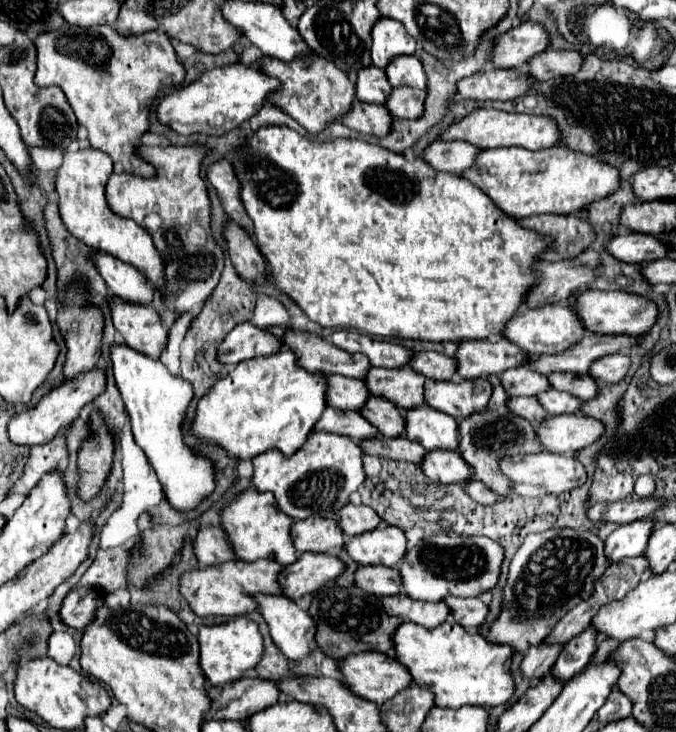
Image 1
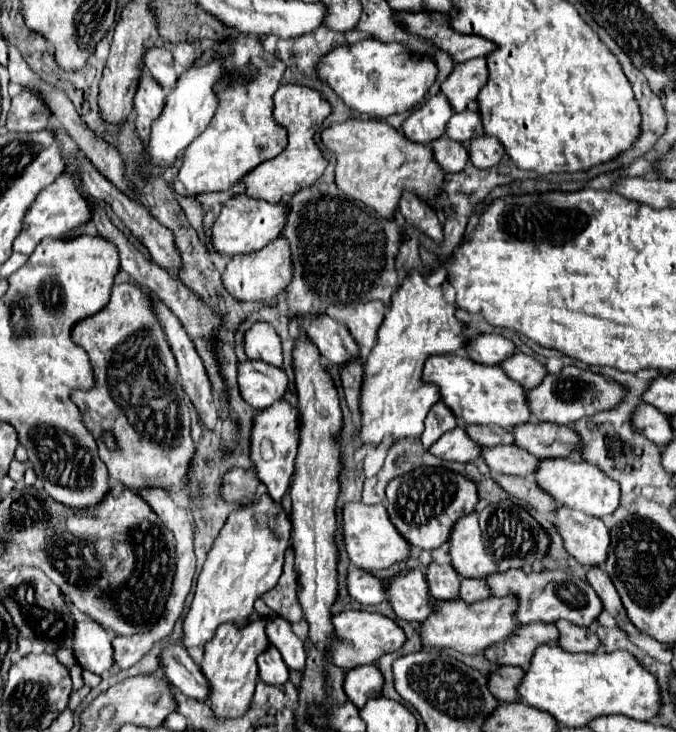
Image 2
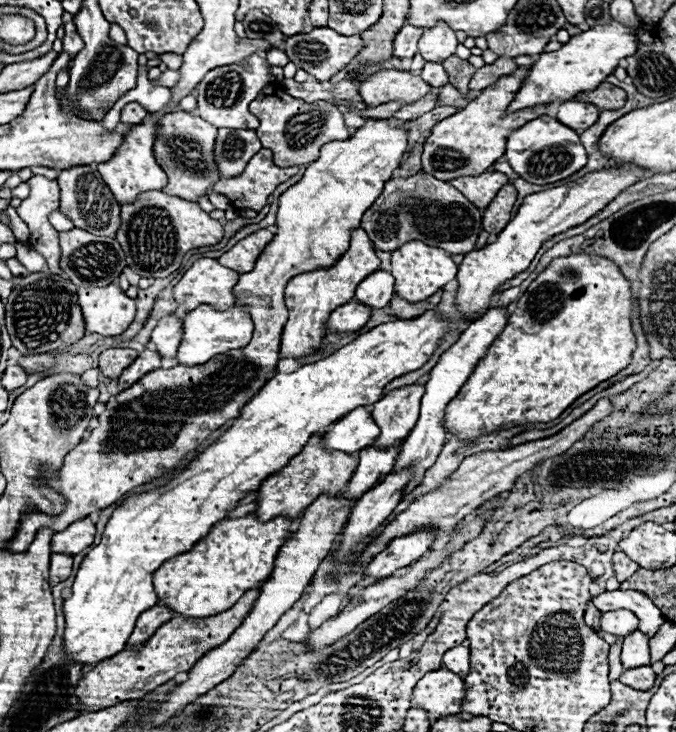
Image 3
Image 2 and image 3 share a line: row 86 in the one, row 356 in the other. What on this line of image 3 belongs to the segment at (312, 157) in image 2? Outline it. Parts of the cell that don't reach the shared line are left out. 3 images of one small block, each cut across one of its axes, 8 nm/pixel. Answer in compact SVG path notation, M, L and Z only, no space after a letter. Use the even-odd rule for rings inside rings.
M362 228L352 232L350 248L340 256L340 260L328 270L314 270L300 276L294 276L286 286L286 308L290 318L282 332L280 358L304 358L320 350L322 338L326 336L328 316L342 304L348 304L354 298L356 286L374 270L378 270L380 260L374 252L374 246Z

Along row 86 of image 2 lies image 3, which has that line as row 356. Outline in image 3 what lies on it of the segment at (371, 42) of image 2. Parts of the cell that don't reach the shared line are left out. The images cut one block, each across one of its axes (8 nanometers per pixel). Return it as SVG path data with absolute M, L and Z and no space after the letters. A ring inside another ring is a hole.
M428 310L410 320L380 324L330 358L290 374L278 372L240 410L234 424L184 470L164 486L126 498L110 516L100 544L82 560L72 594L64 600L64 656L86 666L122 652L136 618L158 604L152 578L162 562L202 540L248 492L258 490L270 474L290 462L312 434L324 432L358 406L378 402L388 382L424 366L446 330L448 324Z

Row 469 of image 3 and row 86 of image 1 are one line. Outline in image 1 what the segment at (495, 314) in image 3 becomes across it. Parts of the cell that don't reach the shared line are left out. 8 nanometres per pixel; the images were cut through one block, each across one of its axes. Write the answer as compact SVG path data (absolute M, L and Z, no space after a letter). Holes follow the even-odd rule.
M396 56L386 68L386 76L392 86L414 86L426 90L426 72L416 56Z

